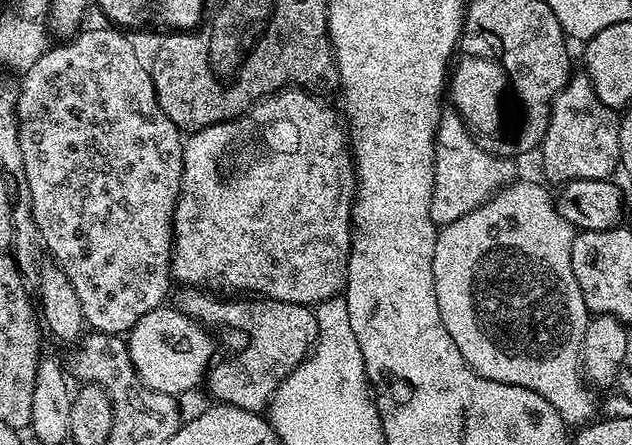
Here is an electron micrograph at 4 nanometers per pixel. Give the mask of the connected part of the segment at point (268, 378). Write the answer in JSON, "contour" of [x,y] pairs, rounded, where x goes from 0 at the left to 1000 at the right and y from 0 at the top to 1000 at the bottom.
{"contour":[[[290,640],[269,665],[267,681],[342,755],[353,753],[350,780],[359,787],[359,800],[353,809],[348,804],[324,845],[324,870],[340,894],[335,899],[416,928],[424,921],[429,894],[451,847],[479,818],[495,773],[503,766],[502,712],[484,681],[453,681],[415,667],[366,670],[372,672],[339,672],[326,652]]]}

